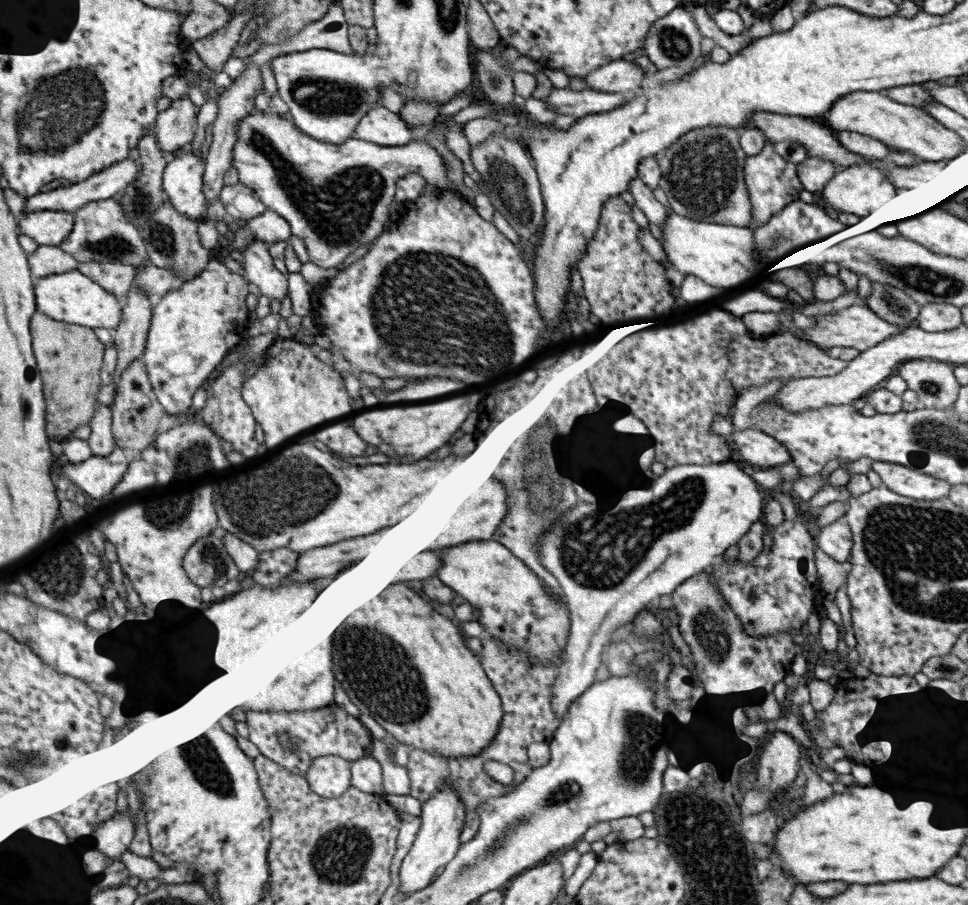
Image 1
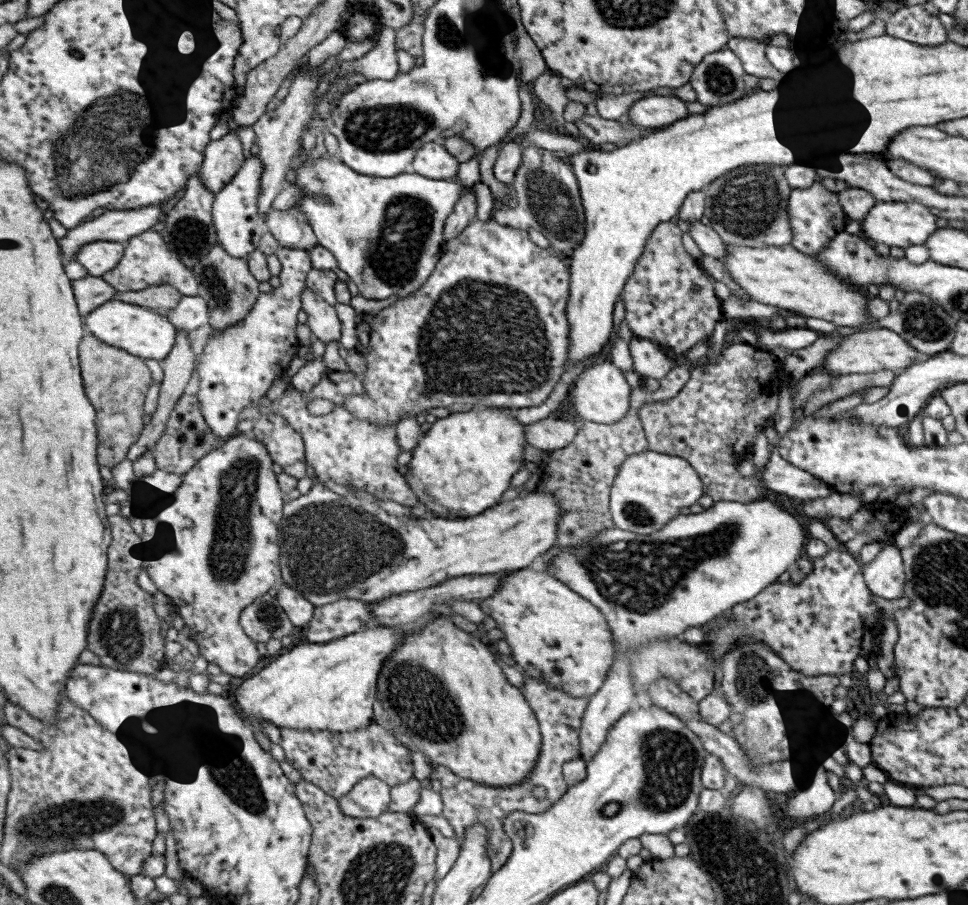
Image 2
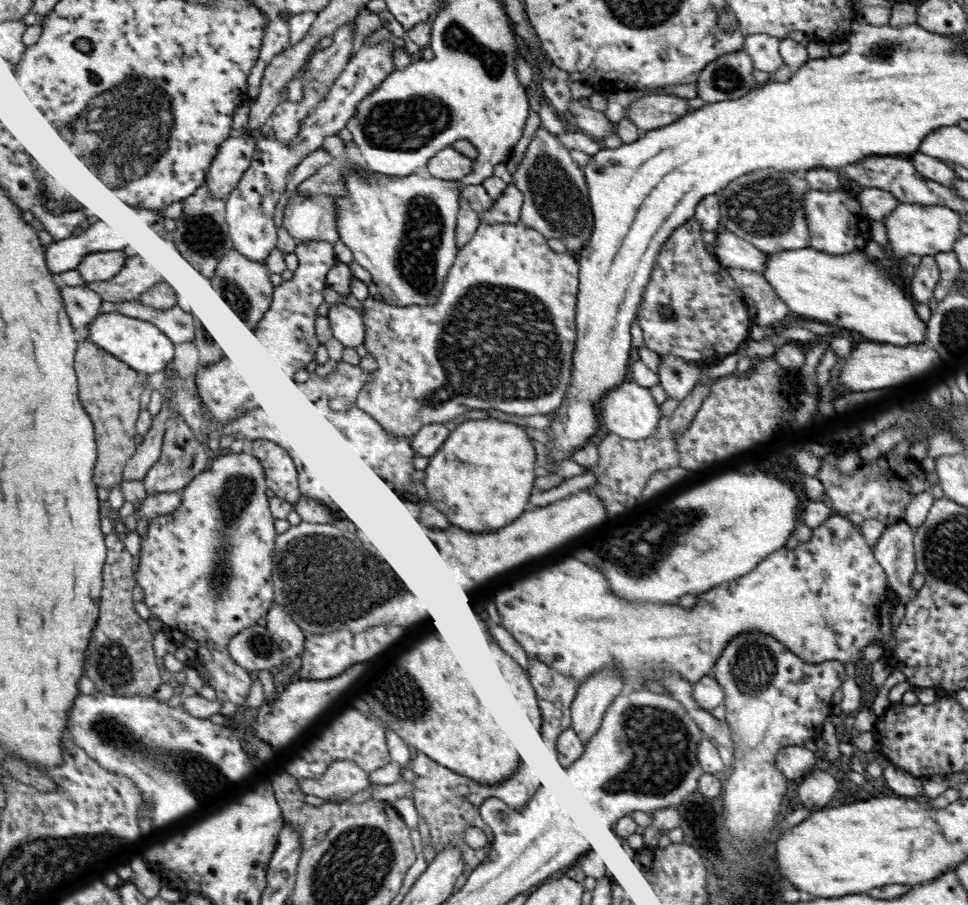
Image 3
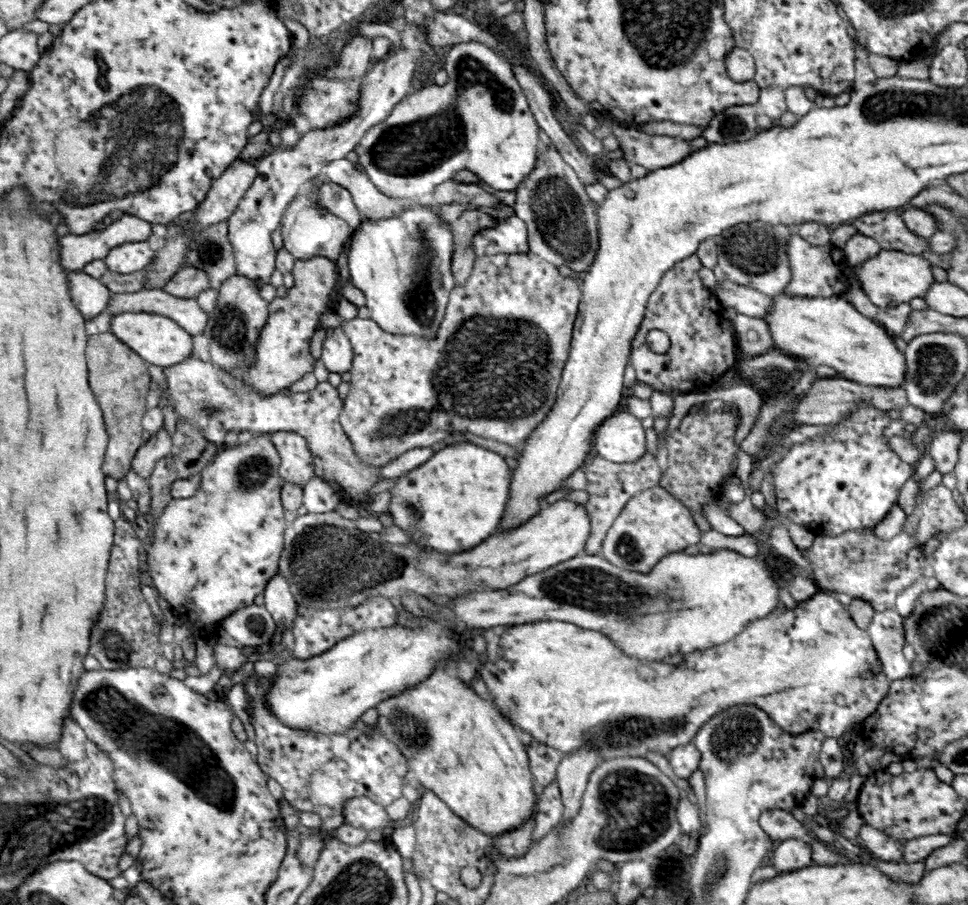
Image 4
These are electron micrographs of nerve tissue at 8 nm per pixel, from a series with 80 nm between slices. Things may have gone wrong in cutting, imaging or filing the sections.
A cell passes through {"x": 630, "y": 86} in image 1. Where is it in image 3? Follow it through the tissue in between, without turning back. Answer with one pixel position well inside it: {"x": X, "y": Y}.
{"x": 650, "y": 112}

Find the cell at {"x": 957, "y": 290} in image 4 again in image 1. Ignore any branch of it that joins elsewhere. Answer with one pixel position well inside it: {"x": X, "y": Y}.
{"x": 943, "y": 234}

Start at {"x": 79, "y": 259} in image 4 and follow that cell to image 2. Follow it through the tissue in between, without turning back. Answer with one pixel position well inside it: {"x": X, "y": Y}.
{"x": 119, "y": 226}

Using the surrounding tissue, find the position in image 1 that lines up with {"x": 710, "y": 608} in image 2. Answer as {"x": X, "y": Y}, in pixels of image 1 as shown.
{"x": 668, "y": 581}

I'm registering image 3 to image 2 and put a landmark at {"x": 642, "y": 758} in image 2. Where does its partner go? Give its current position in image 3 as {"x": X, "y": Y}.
{"x": 640, "y": 735}

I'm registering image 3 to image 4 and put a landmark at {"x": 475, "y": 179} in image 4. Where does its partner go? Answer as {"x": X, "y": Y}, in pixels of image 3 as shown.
{"x": 466, "y": 152}

